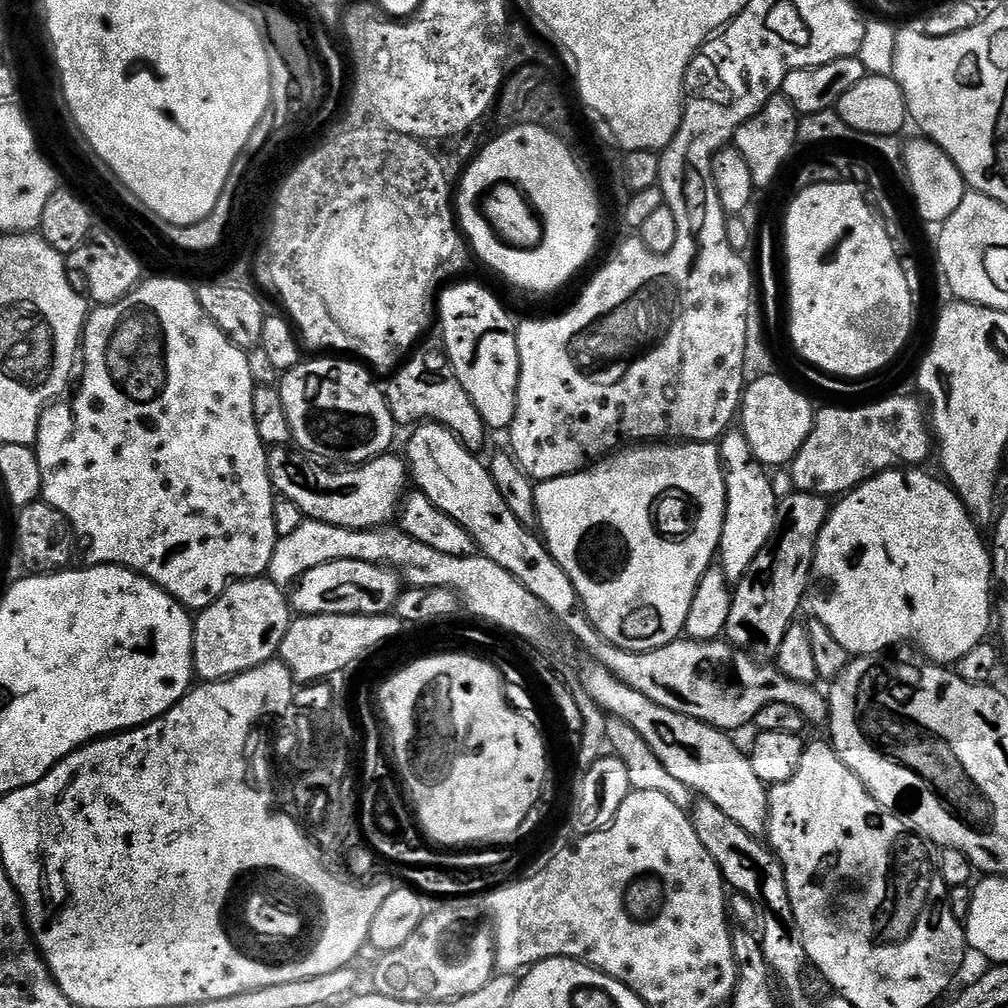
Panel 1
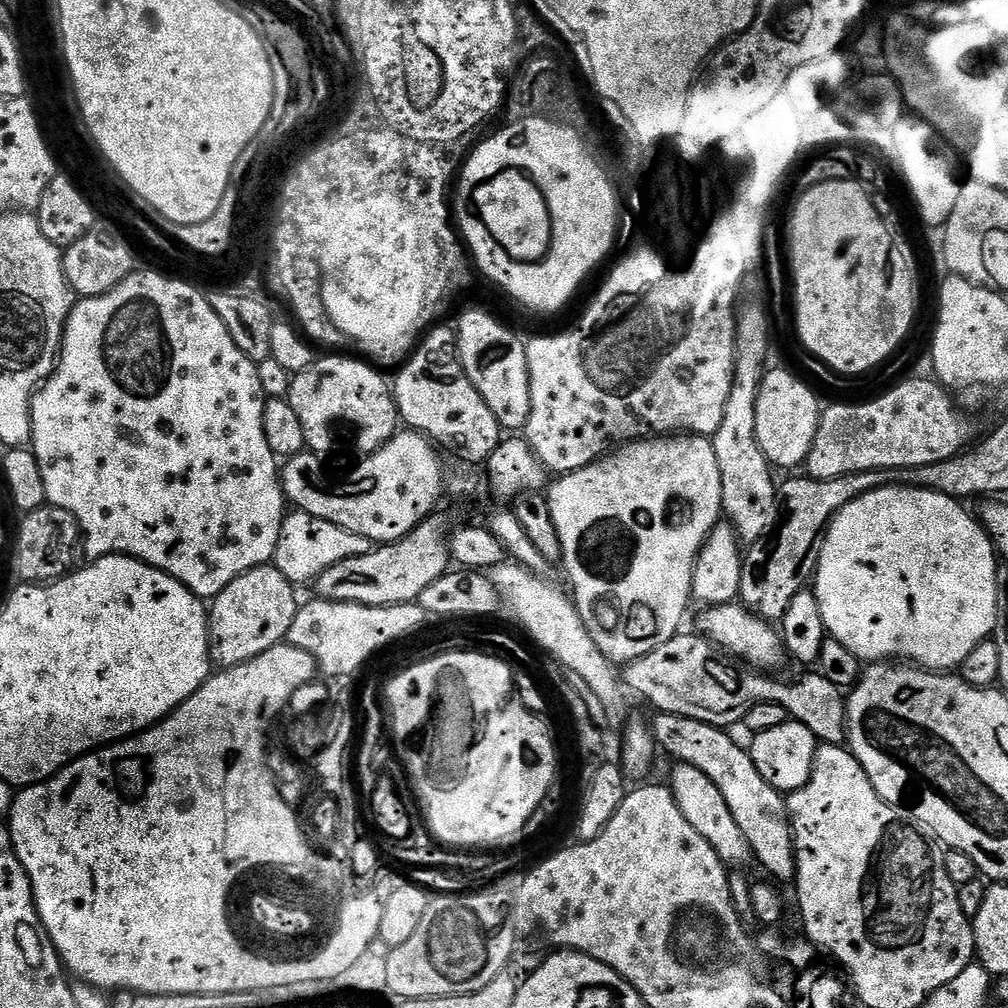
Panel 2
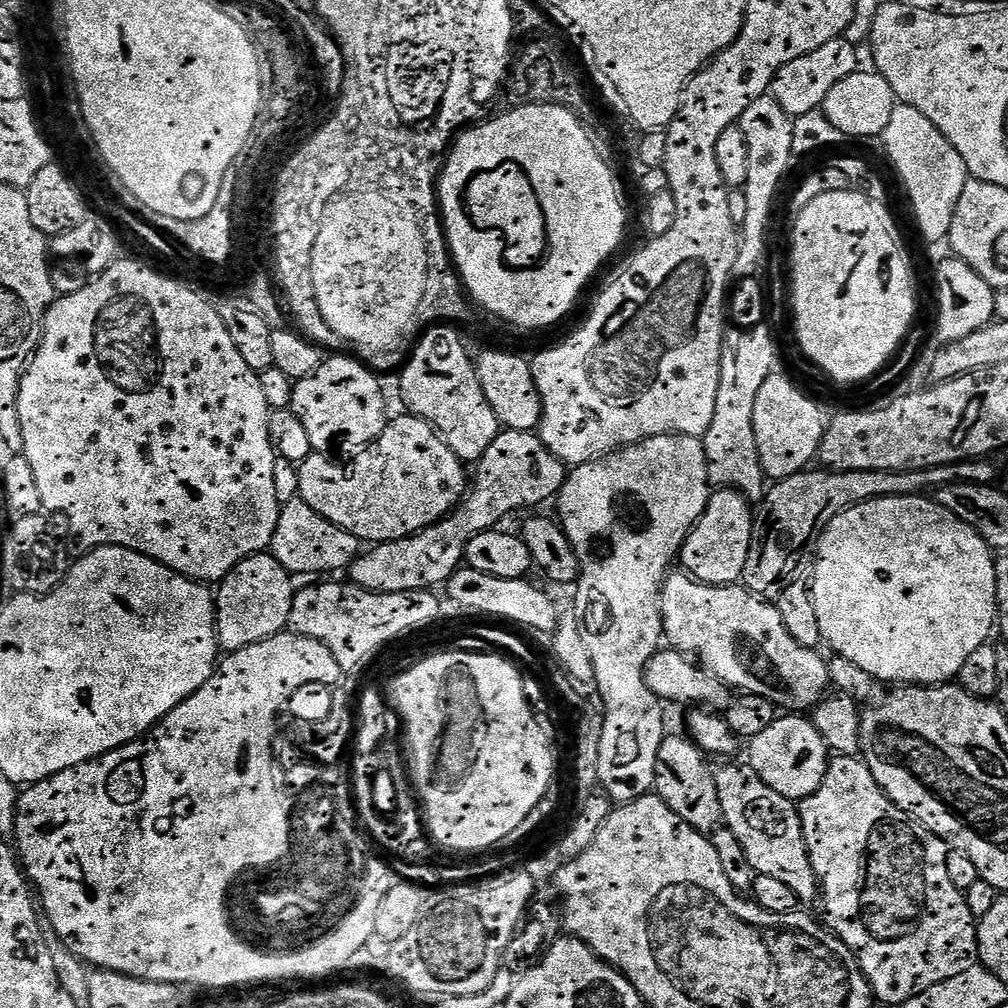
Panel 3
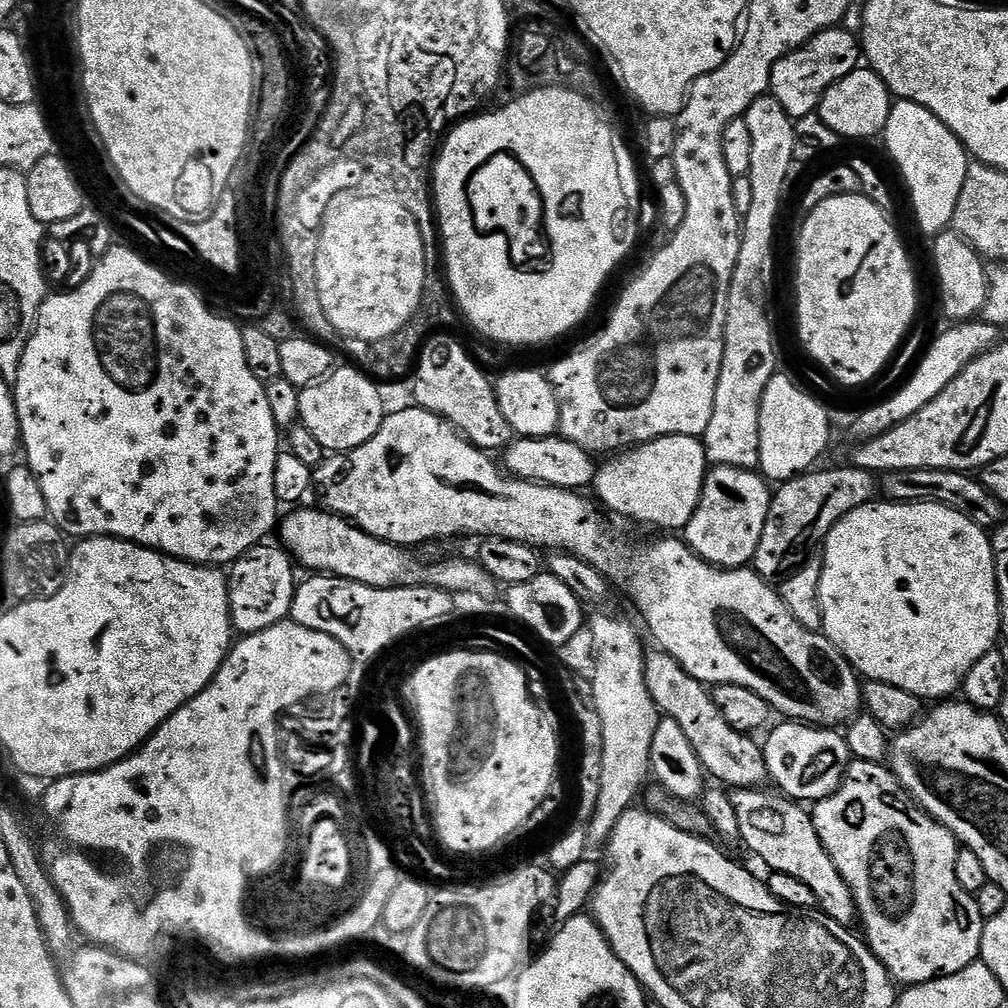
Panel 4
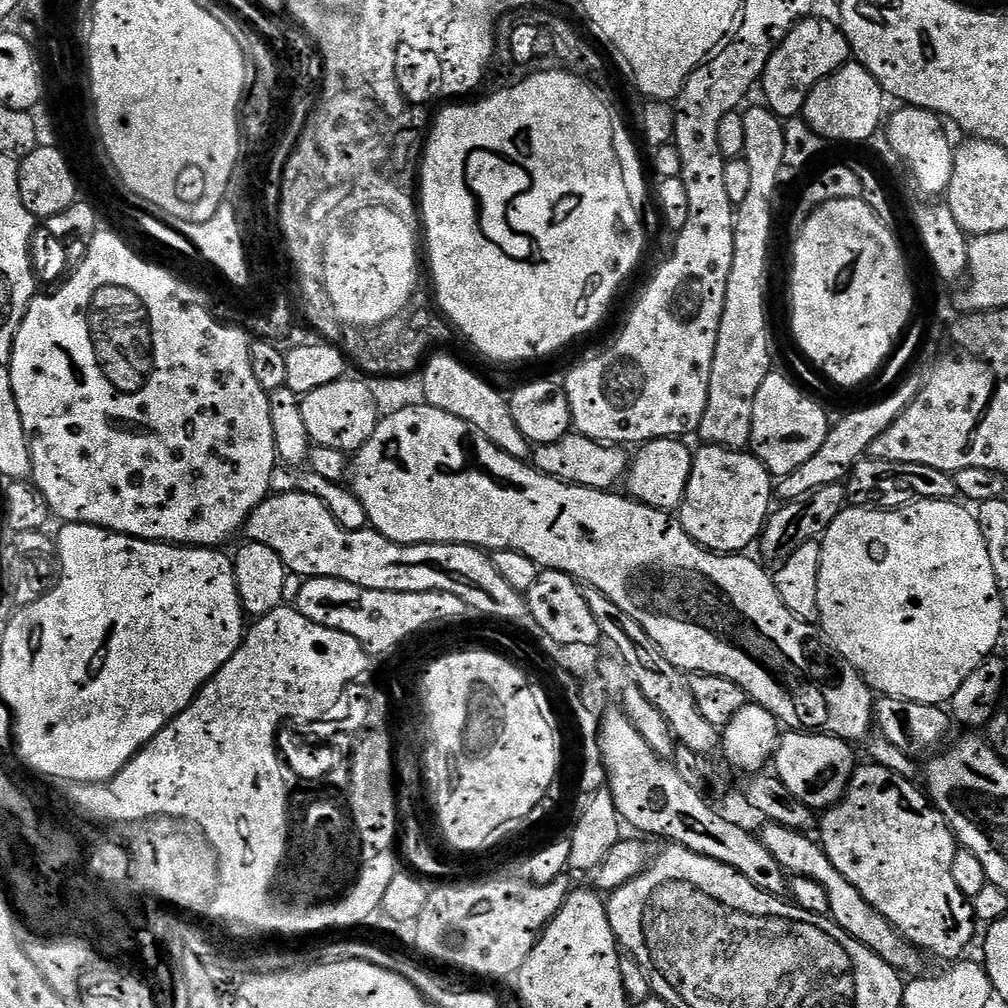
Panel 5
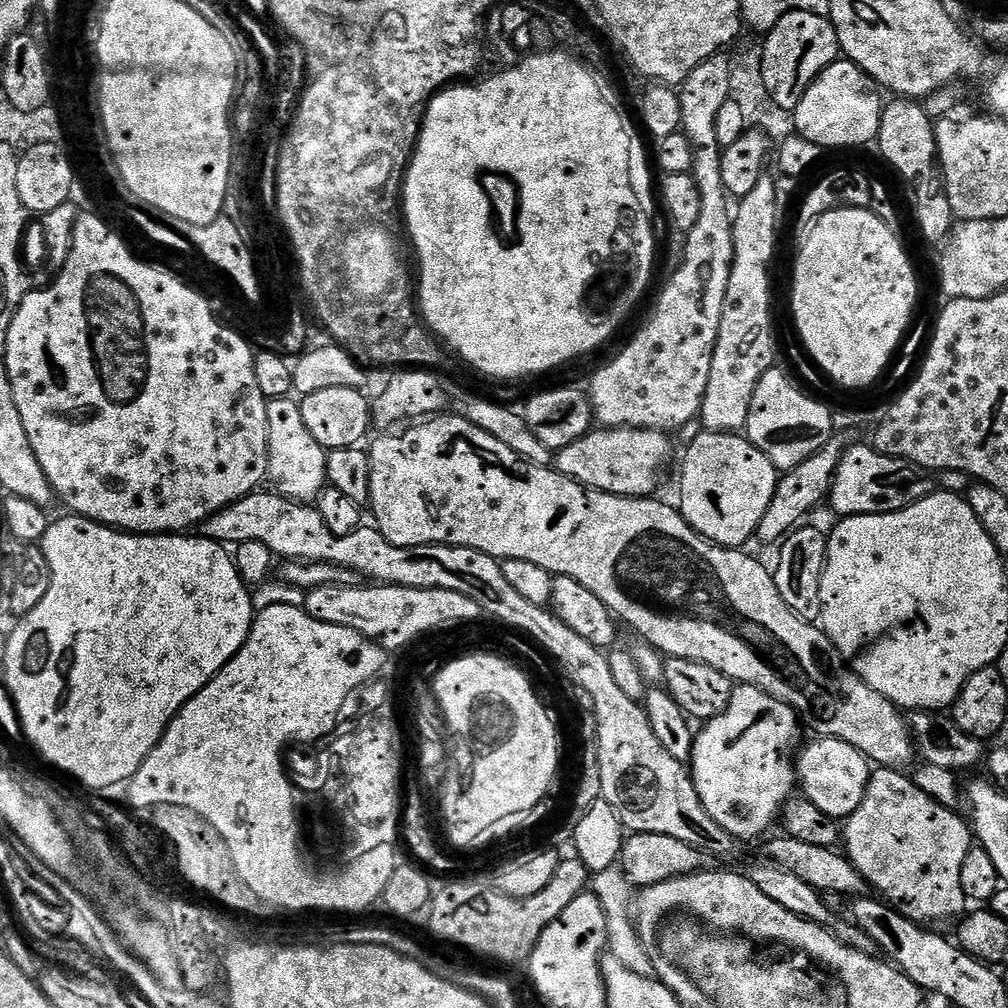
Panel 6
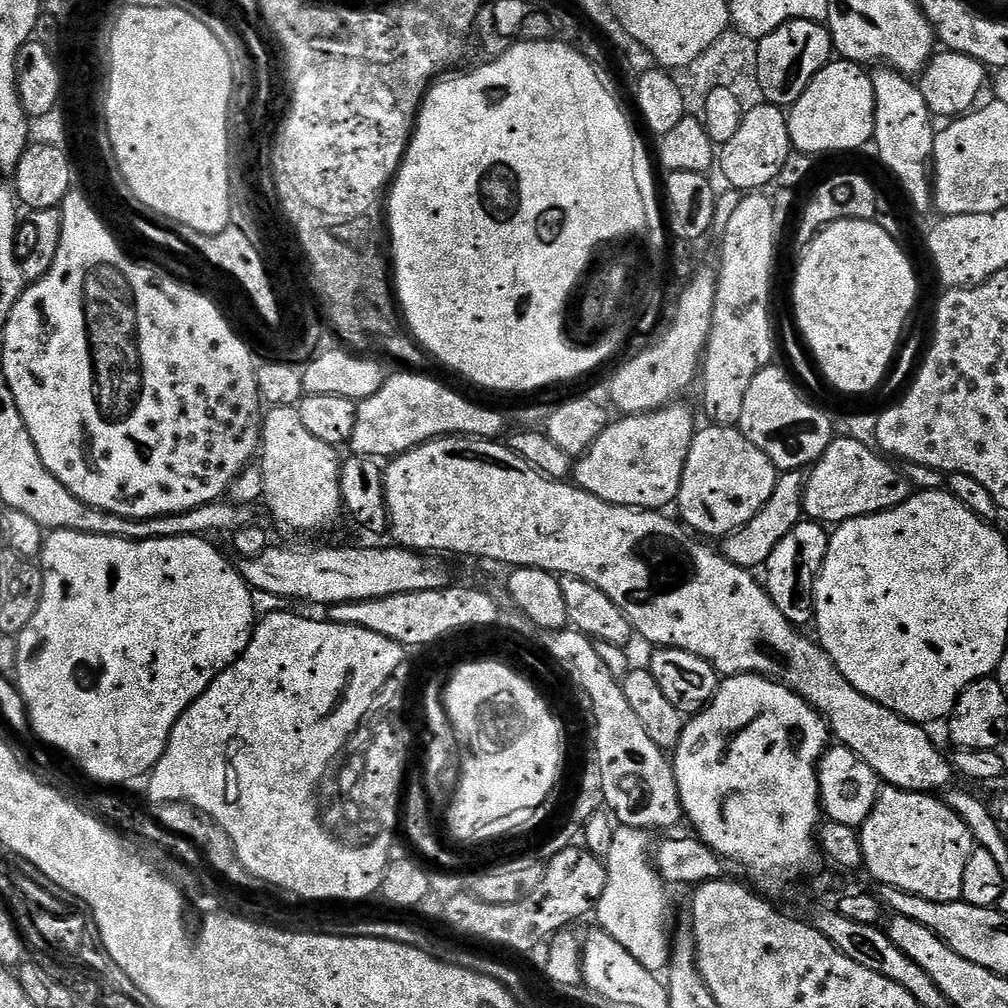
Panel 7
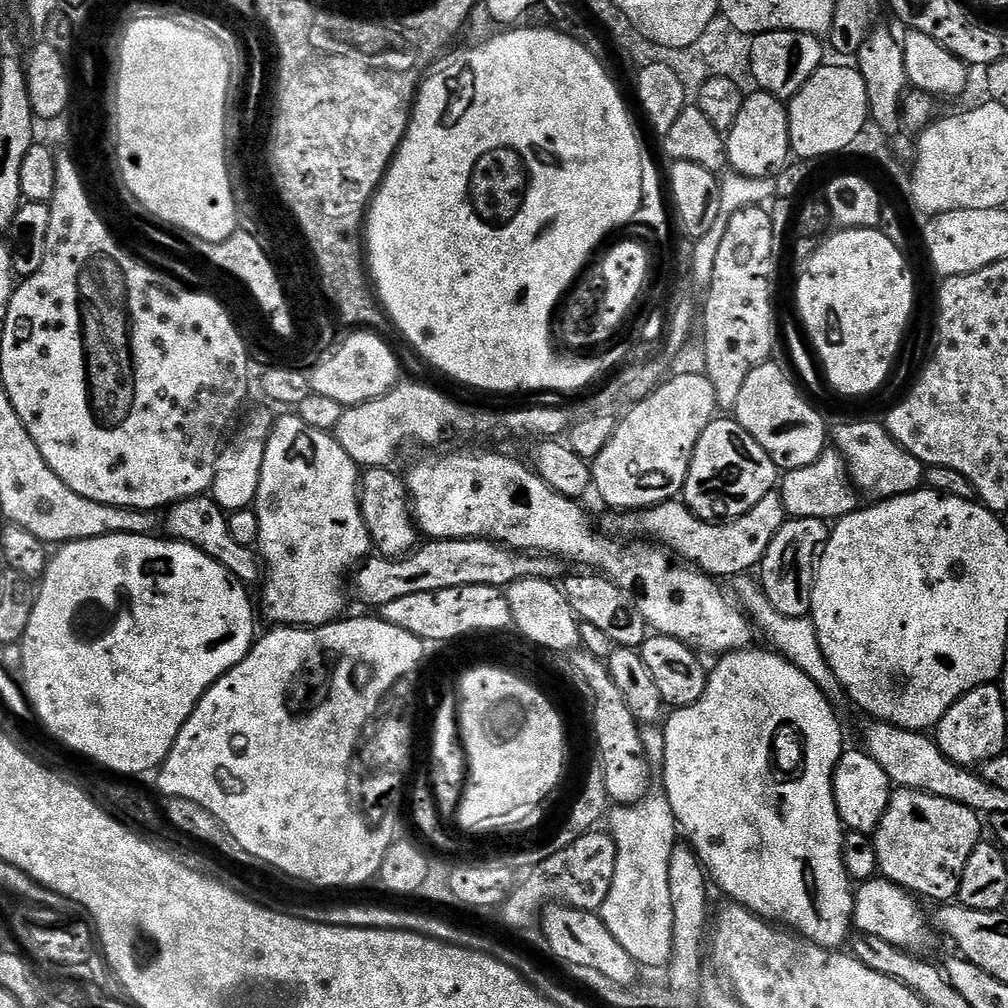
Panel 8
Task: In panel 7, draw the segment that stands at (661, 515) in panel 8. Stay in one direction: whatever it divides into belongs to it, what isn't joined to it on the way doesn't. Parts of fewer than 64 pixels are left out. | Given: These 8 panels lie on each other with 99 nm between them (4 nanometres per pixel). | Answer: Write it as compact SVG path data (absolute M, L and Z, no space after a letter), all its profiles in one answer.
M803 471L780 472L776 477L774 494L770 494L766 506L746 526L742 526L737 532L723 537L722 554L730 562L749 570L763 569L768 563L774 546L790 532L790 530L803 519L804 482L806 476Z

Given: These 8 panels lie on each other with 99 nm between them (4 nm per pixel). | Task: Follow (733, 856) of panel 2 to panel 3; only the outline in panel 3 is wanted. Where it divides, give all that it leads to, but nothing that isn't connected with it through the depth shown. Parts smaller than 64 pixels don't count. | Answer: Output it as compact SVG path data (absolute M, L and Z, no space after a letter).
M665 735L662 746L658 750L658 763L656 763L655 791L660 799L698 832L711 834L722 824L722 806L718 798L715 771L710 767L705 753L701 752L687 735Z

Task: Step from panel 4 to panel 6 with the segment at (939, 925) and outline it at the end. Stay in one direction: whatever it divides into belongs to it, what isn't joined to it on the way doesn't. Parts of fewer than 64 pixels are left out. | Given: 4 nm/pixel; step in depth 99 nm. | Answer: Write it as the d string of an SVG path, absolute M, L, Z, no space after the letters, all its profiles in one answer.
M877 767L875 771L868 777L868 785L866 786L866 794L862 798L862 806L858 806L858 810L854 810L854 814L850 814L847 820L842 824L842 848L846 853L848 860L856 867L858 874L862 874L864 881L868 883L869 889L877 888L879 895L885 901L891 902L896 906L903 906L902 911L905 916L917 922L929 922L928 920L952 920L963 917L966 912L966 901L964 891L962 890L962 862L966 862L966 854L974 847L974 833L970 827L969 821L960 817L959 811L942 806L936 800L931 800L926 794L922 794L922 790L918 790L918 786L903 771L895 768Z

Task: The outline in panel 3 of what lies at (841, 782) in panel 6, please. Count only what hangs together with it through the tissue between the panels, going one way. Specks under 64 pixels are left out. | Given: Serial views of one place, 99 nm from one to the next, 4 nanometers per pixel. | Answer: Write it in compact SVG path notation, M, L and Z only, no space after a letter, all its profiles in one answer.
M784 714L762 734L751 737L747 763L760 775L762 782L787 800L799 802L822 786L828 773L830 749L822 734L813 726L811 719L800 714Z

